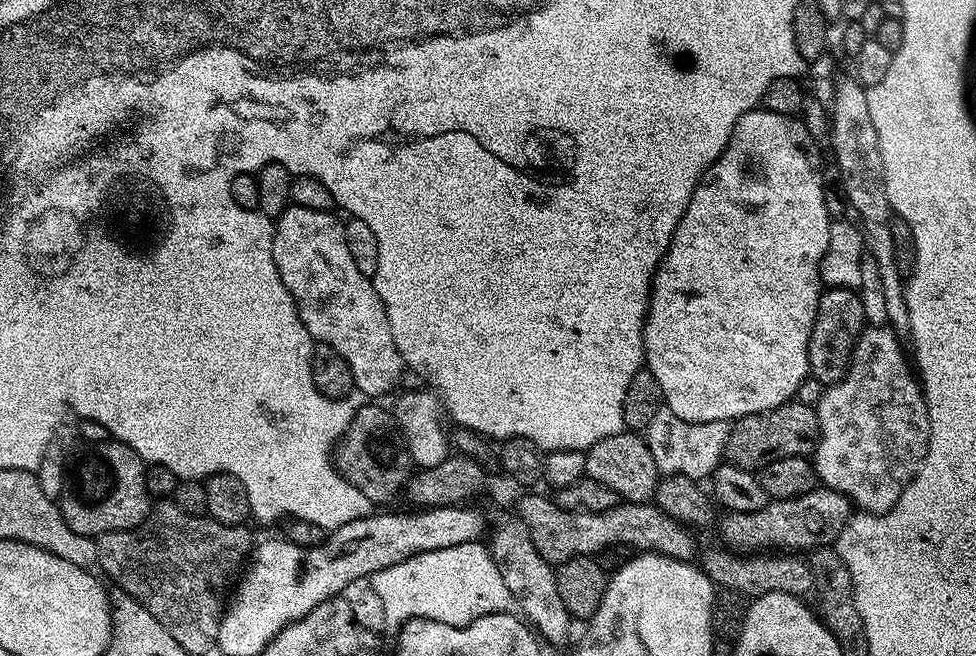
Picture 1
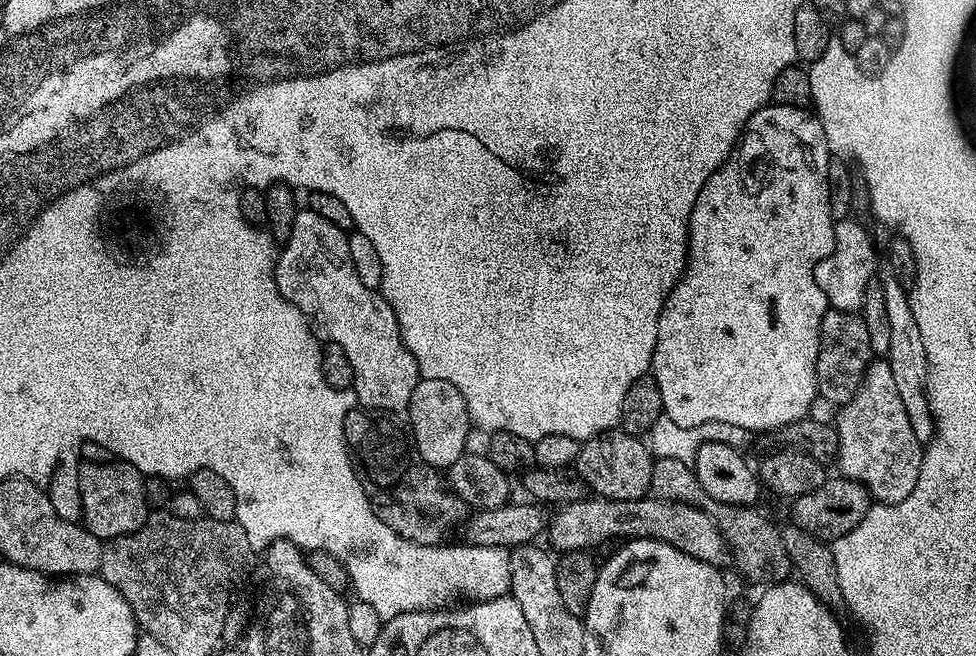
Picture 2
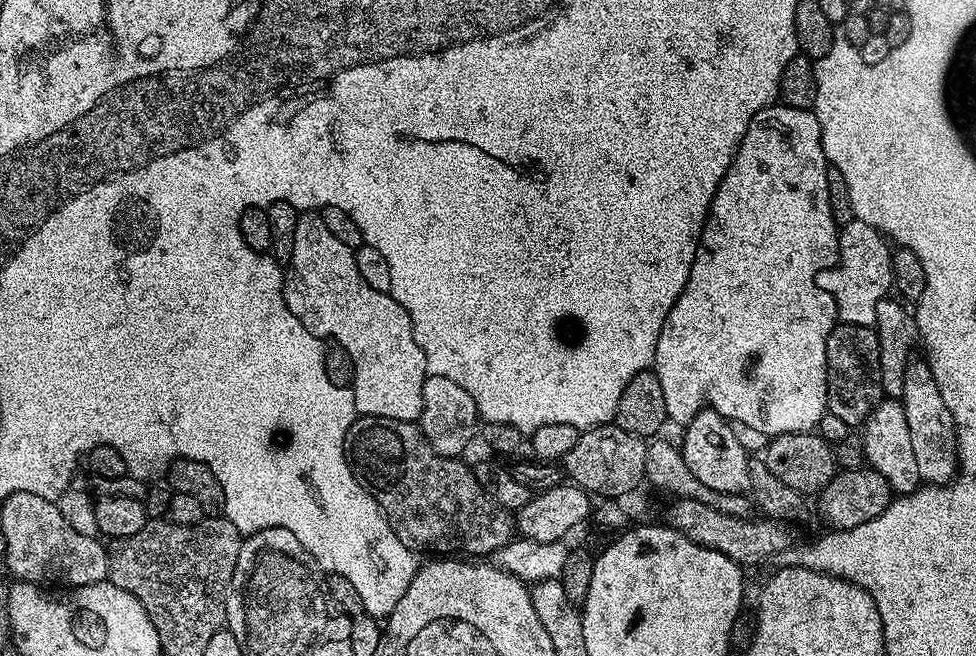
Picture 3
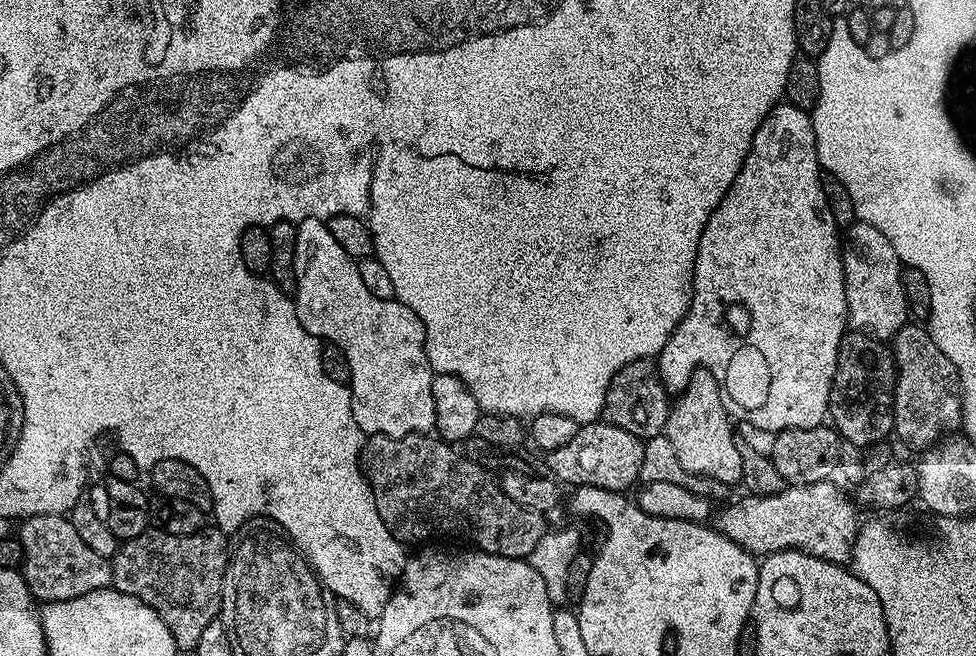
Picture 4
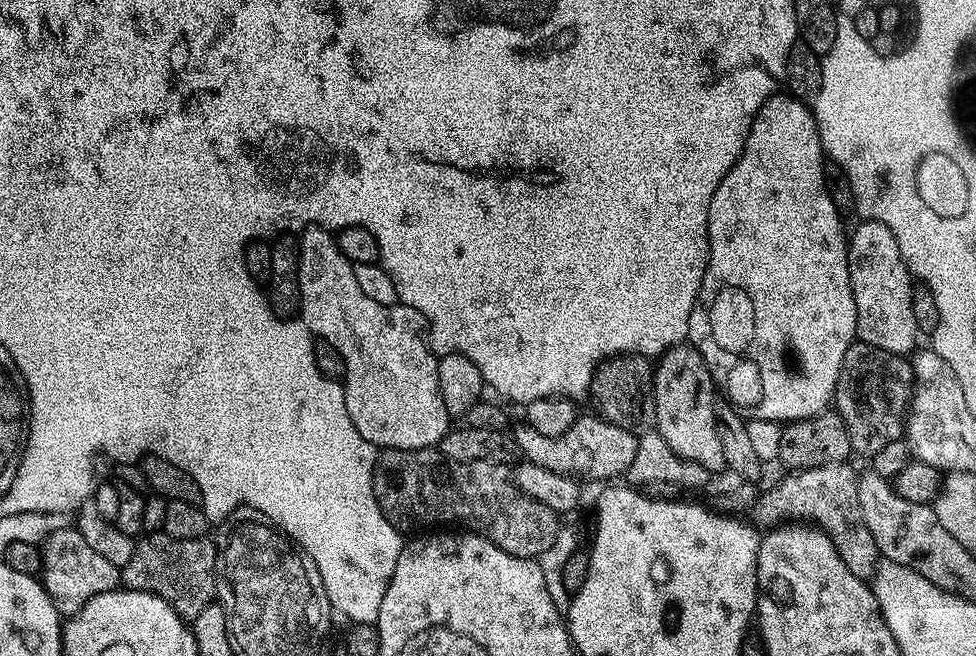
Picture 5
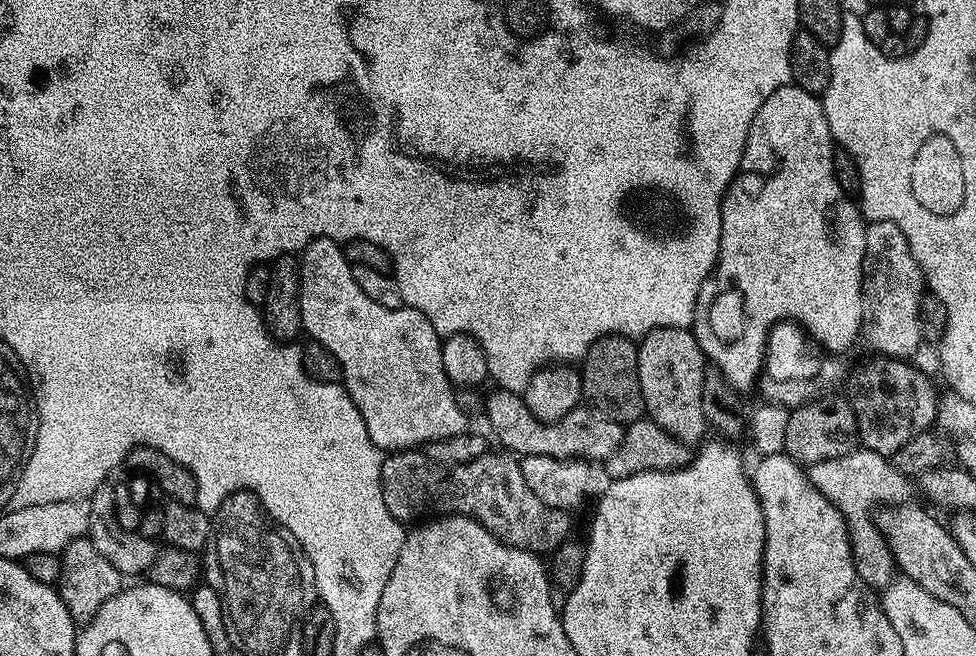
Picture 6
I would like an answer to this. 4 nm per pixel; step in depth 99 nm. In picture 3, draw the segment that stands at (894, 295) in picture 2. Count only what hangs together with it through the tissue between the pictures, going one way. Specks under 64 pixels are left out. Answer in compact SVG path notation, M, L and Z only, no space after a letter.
M909 359L902 378L902 394L898 397L906 414L906 427L910 430L910 447L918 465L918 474L925 485L951 484L958 471L956 451L956 423L954 414L942 402L942 394L932 377L927 359Z

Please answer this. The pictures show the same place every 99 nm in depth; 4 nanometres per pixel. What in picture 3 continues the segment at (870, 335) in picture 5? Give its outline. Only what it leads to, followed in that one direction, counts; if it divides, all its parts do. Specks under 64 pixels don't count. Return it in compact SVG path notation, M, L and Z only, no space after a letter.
M855 218L843 225L839 234L840 258L833 267L820 269L816 285L834 298L839 323L873 327L878 314L878 302L882 302L892 288L893 249L884 233Z

